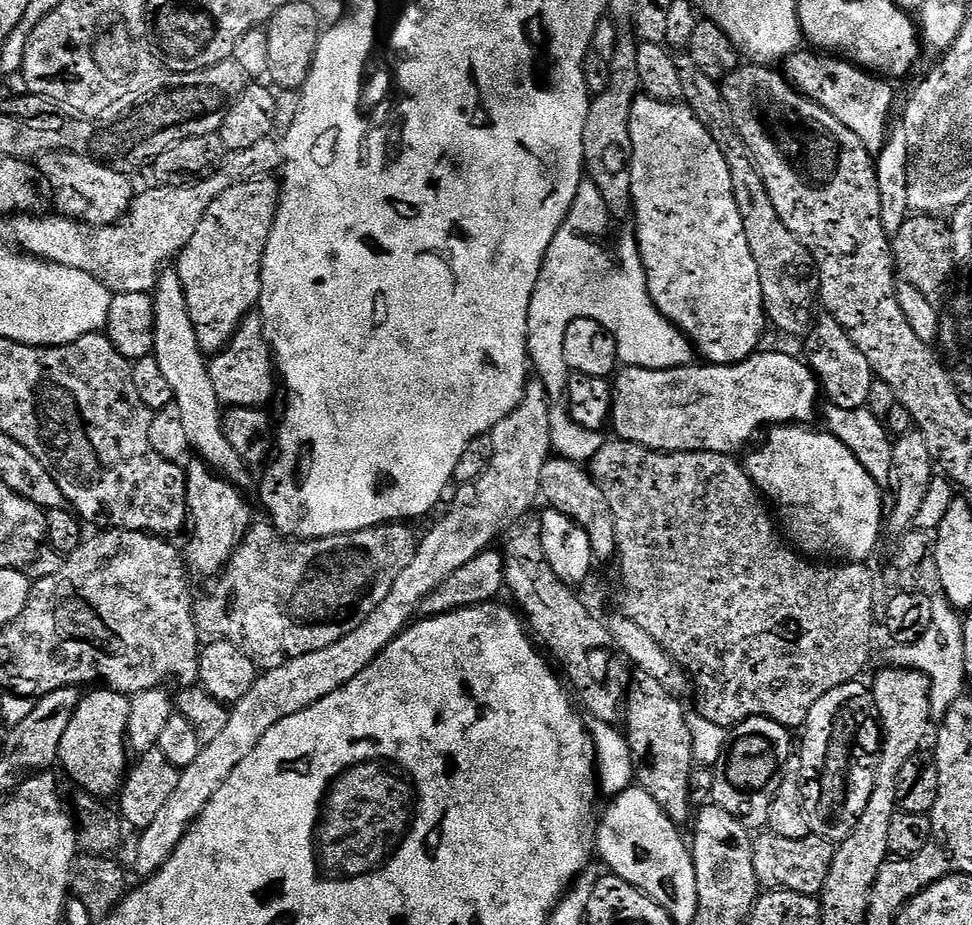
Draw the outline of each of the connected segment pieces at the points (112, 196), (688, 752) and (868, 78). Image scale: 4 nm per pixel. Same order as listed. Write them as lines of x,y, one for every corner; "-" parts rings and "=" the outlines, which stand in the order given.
45,152
43,155
39,157
38,163
40,163
40,172
38,168
38,176
45,180
48,183
48,188
52,191
52,200
56,203
55,211
59,213
59,215
69,219
69,220
79,220
81,224
111,224
117,220
123,218
125,214
127,214
128,209
132,207
132,201
134,199
134,191
132,192
132,184
127,180
125,173
123,171
108,168
105,164
99,164
97,160
92,160
89,156
79,156
78,154
74,154
73,152
=
646,675
631,681
623,709
623,723
628,723
626,739
632,755
635,783
658,805
676,826
682,825
693,807
688,786
694,767
692,735
688,729
689,717
675,701
673,693
=
797,50
783,61
782,72
789,84
808,100
813,100
822,110
834,114
848,132
853,132
858,139
869,149
875,150
884,140
884,131
888,126
888,111
892,108
892,92
883,84
883,79
877,78
873,73
856,67
855,64
831,54
821,54
816,50

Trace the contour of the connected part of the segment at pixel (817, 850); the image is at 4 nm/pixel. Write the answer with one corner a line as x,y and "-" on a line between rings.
760,834
752,840
752,861
756,883
761,889
790,890
798,894
819,897
826,884
830,866
834,862
836,848
833,841
809,834
806,838
782,838
771,834

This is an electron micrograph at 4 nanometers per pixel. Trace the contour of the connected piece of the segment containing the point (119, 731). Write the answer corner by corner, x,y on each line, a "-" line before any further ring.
92,690
81,699
78,710
74,710
74,718
70,718
70,726
66,726
66,734
62,734
62,746
60,747
59,767
64,767
64,772
77,785
77,789
83,790
97,798
108,798
108,795
119,793
126,780
126,769
129,767
130,755
126,747
128,739
128,723
132,713
132,701
120,692
107,690

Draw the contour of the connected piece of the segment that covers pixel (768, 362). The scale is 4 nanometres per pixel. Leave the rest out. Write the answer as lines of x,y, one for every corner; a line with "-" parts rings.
757,350
746,357
740,364
709,364
707,362
693,362
682,368
667,368
666,370
650,370
649,368
633,368
624,366
615,373
614,381
610,388
610,426
617,437
640,444
655,452
722,452
736,454
736,451
759,430
763,424
767,426
804,426
808,419
816,412
816,396
818,400
818,381
812,374
811,368
803,359
795,360
784,352
764,352

